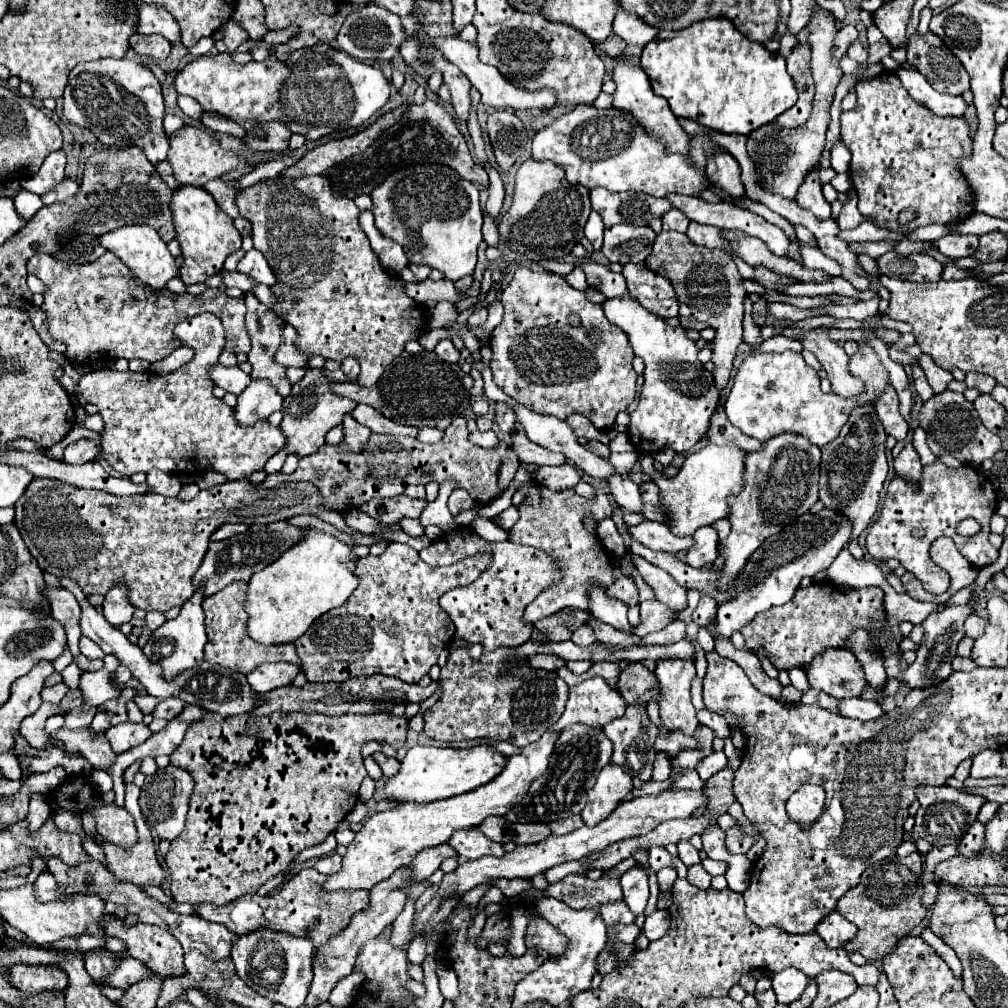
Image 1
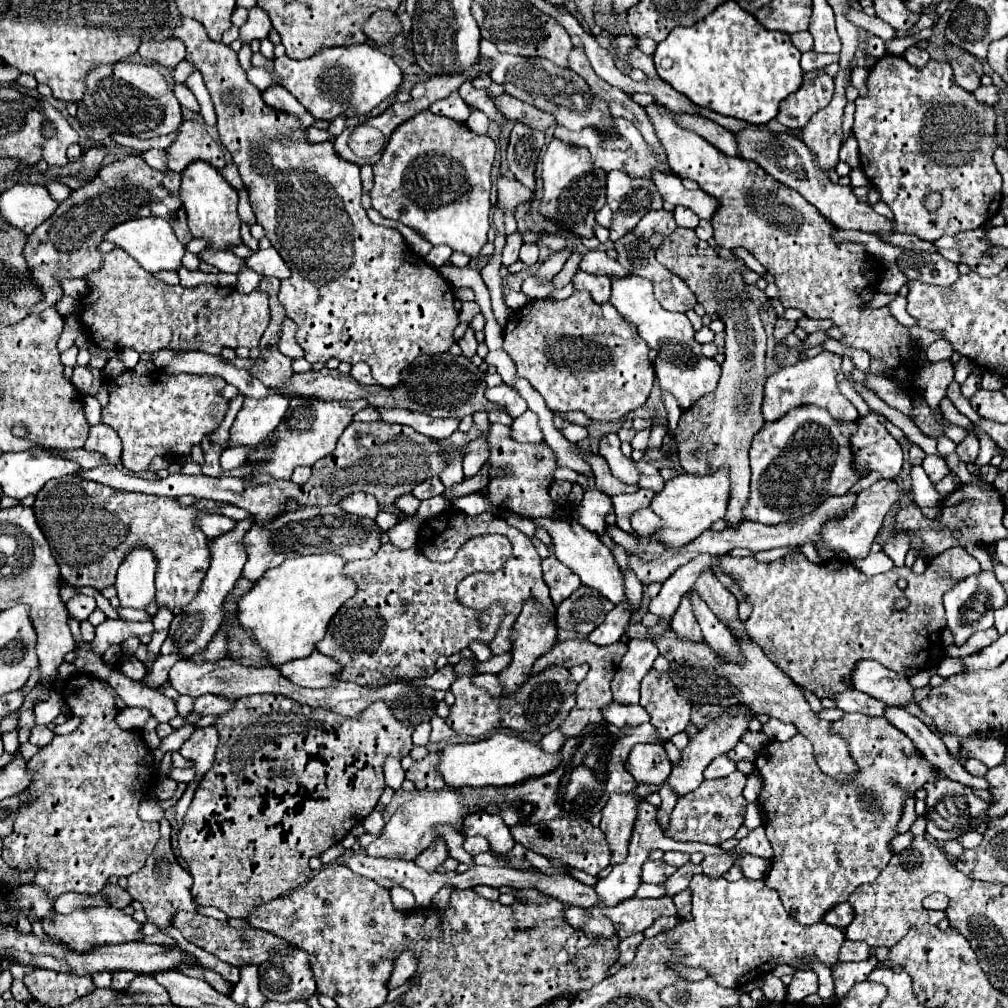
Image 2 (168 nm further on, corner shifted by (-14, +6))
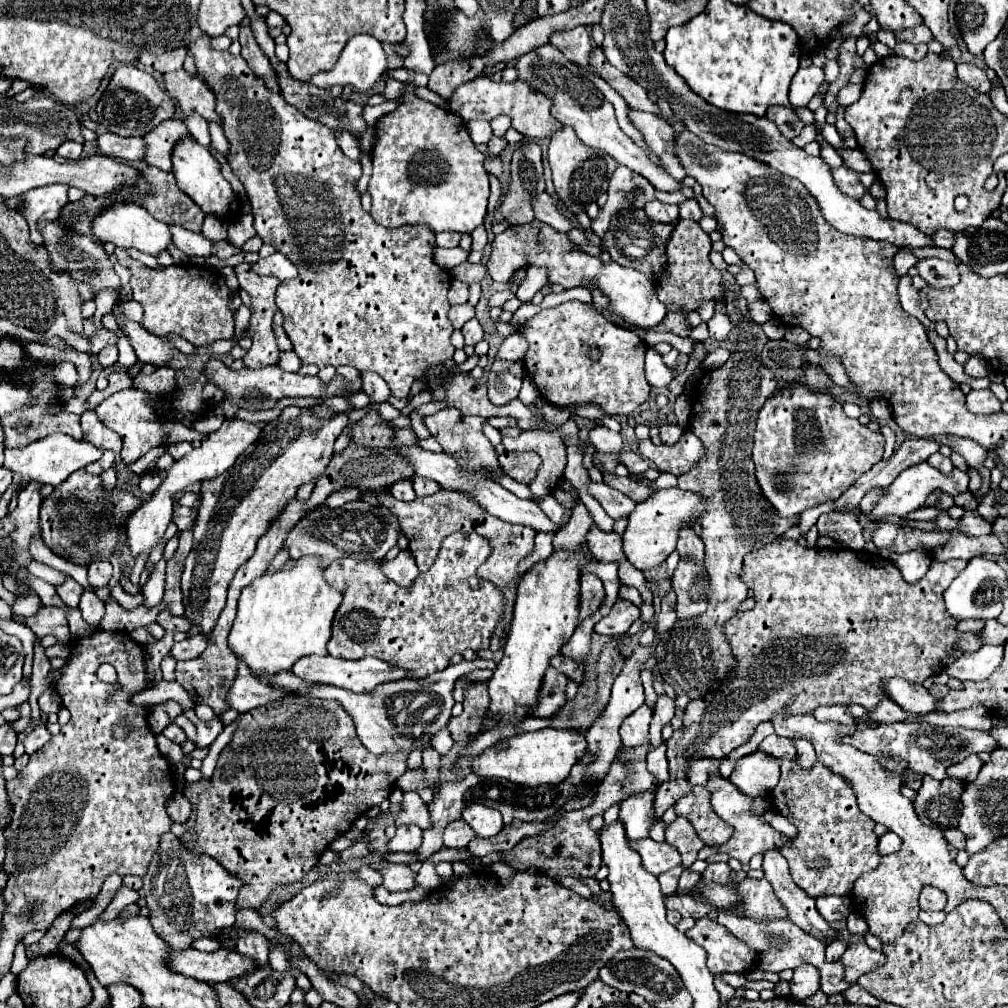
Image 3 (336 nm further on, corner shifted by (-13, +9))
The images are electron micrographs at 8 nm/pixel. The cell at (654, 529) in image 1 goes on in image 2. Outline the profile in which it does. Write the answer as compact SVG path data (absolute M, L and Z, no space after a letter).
M649 507L647 509L639 509L631 515L631 525L633 525L633 531L639 535L639 537L651 537L655 535L657 531L663 529L663 519L659 519Z

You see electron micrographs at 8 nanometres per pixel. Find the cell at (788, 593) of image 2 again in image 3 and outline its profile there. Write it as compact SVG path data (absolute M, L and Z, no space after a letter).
M774 540L770 544L766 544L764 548L750 552L744 556L744 564L742 564L742 572L740 572L740 580L748 586L748 590L752 590L754 594L754 608L748 612L740 612L738 616L732 616L726 626L726 640L730 642L732 654L736 658L734 668L730 670L730 676L726 676L726 680L720 682L720 688L714 692L708 692L702 698L690 700L686 710L684 710L684 720L682 720L682 728L674 730L672 738L666 740L668 746L668 762L670 762L670 782L660 784L656 788L656 798L654 798L654 820L660 820L662 814L676 804L678 798L682 798L684 794L688 794L692 790L692 784L686 780L684 768L694 762L700 756L714 756L716 760L726 758L734 748L746 744L750 740L750 736L754 734L756 726L760 722L770 722L776 714L780 716L794 716L794 714L812 714L818 706L826 706L826 704L860 704L864 706L868 712L872 712L882 698L886 698L886 692L882 688L882 684L894 676L904 678L908 682L914 684L922 684L926 678L940 674L946 666L950 666L954 660L958 660L958 656L966 654L966 652L976 652L982 646L982 640L978 640L978 636L982 636L982 632L958 632L958 620L954 620L954 616L950 616L950 612L946 612L944 606L944 598L942 594L946 592L946 588L950 586L950 582L966 568L964 560L948 560L948 562L932 562L930 570L914 584L908 584L900 570L886 558L882 558L880 554L870 554L866 550L846 550L846 548L808 548L798 544L798 540Z

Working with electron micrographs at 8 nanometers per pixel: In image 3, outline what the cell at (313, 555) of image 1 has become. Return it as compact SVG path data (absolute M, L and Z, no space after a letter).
M304 556L292 570L264 574L242 590L228 646L248 664L256 678L290 670L296 660L310 654L328 654L326 644L330 640L332 618L342 602L342 594L328 586L318 564L320 560L314 560L314 556Z

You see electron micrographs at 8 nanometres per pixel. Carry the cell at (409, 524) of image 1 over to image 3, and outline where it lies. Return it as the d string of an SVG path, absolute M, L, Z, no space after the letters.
M398 480L390 486L390 492L394 498L398 500L404 500L404 502L410 502L416 498L416 492L412 488L412 480Z

